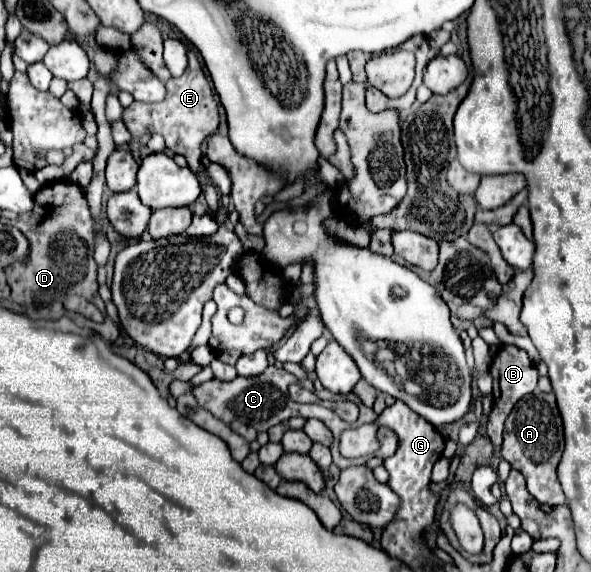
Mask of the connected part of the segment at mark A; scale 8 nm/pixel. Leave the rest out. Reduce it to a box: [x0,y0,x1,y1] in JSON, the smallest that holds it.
[501,392,565,506]

